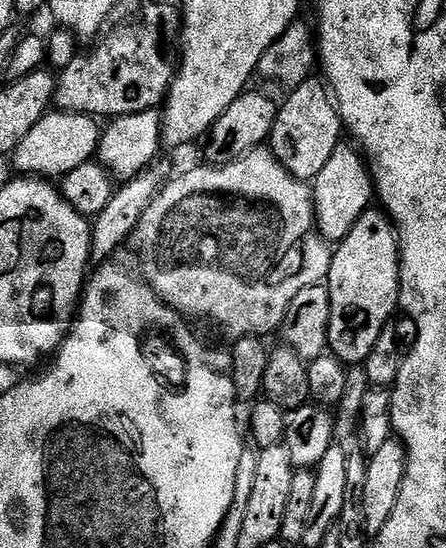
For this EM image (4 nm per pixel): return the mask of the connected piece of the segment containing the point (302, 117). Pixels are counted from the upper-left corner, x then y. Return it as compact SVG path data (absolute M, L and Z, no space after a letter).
M324 80L305 81L298 89L288 90L286 97L289 98L285 102L280 102L268 144L285 170L295 175L295 179L309 183L319 175L319 171L323 171L327 159L331 159L331 151L335 151L335 147L342 144L341 117Z

